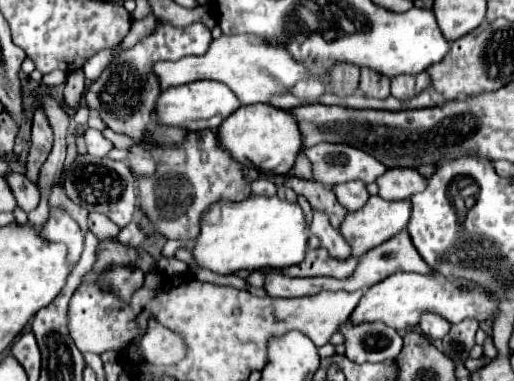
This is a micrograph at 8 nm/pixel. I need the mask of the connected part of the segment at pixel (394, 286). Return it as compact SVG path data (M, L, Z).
M394 273L388 279L372 285L364 293L358 307L352 311L350 321L354 323L384 321L396 331L406 331L418 327L422 313L436 313L444 317L448 323L460 323L468 317L476 321L486 321L496 317L496 311L498 311L498 301L492 301L492 293L488 293L474 281L446 279L440 273L430 273L430 275Z

